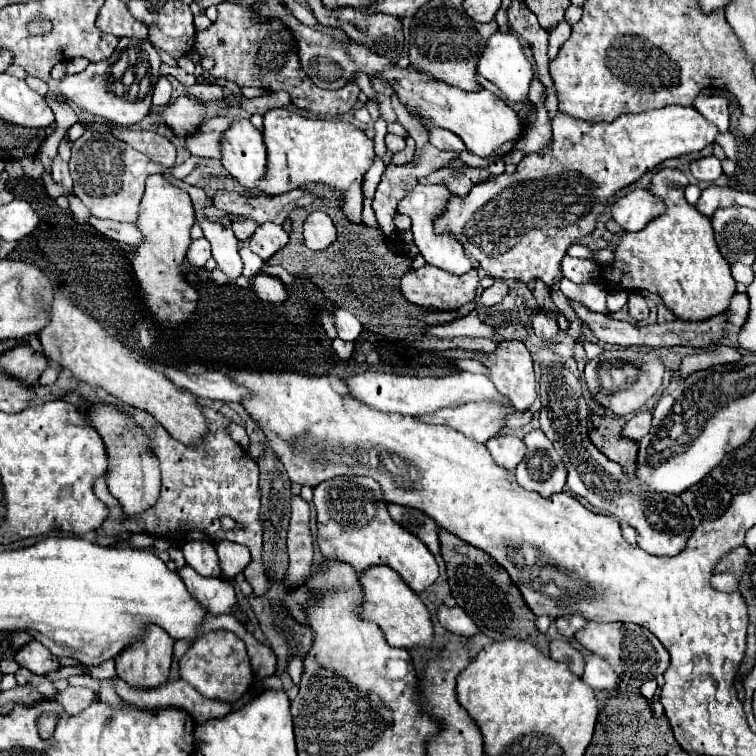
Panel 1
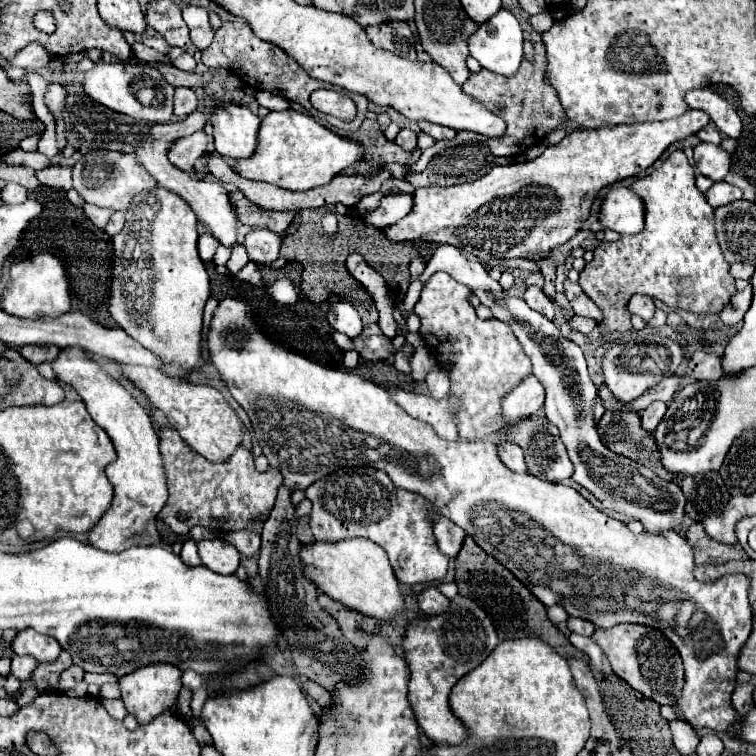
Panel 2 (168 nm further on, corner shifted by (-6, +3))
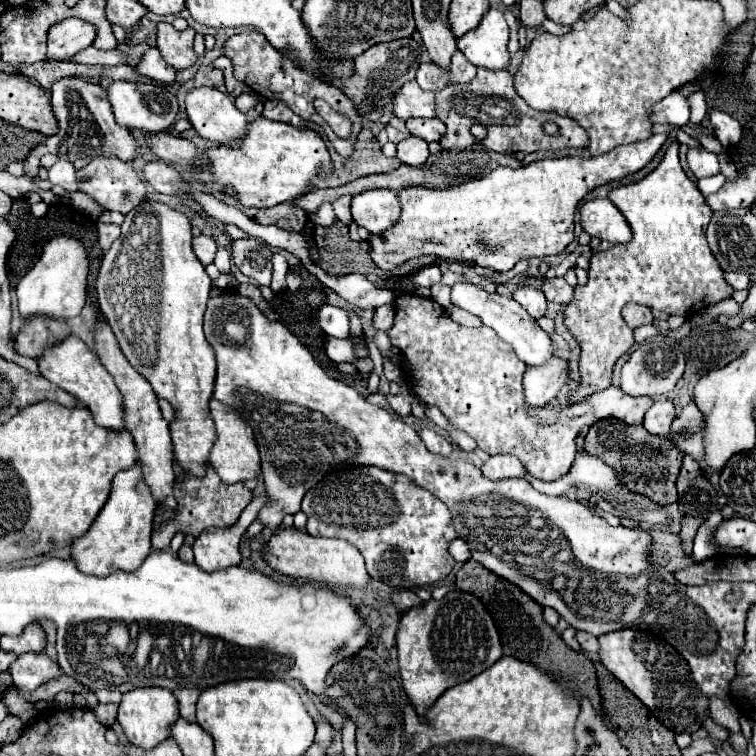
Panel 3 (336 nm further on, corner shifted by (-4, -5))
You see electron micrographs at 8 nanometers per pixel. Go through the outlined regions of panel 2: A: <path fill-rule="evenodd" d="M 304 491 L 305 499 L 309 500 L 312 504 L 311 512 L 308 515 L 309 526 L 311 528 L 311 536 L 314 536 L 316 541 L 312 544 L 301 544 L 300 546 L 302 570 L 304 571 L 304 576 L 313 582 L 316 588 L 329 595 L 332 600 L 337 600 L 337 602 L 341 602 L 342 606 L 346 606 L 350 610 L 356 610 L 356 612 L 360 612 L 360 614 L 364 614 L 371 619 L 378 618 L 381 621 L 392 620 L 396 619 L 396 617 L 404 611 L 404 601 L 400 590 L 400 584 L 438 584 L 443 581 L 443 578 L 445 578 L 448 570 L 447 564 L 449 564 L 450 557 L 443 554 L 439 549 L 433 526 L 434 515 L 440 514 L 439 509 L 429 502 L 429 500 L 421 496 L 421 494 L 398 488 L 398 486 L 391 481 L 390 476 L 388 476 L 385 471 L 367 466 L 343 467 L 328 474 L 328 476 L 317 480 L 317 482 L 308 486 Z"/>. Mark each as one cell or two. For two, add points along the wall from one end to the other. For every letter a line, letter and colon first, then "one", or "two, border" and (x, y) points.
A: two, border (316, 541), (336, 541), (355, 536), (369, 538), (385, 552), (393, 575), (400, 583)

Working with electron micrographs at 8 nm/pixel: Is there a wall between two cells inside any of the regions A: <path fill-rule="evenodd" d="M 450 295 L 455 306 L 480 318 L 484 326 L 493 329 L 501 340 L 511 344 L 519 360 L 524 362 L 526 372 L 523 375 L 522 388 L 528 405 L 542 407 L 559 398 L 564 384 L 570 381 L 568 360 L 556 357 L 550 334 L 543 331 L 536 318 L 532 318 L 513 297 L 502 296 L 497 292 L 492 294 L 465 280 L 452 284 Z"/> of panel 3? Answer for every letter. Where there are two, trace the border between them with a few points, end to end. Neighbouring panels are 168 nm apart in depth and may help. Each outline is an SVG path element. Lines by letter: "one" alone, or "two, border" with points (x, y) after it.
A: two, border (555, 357), (553, 356), (540, 366), (526, 367)

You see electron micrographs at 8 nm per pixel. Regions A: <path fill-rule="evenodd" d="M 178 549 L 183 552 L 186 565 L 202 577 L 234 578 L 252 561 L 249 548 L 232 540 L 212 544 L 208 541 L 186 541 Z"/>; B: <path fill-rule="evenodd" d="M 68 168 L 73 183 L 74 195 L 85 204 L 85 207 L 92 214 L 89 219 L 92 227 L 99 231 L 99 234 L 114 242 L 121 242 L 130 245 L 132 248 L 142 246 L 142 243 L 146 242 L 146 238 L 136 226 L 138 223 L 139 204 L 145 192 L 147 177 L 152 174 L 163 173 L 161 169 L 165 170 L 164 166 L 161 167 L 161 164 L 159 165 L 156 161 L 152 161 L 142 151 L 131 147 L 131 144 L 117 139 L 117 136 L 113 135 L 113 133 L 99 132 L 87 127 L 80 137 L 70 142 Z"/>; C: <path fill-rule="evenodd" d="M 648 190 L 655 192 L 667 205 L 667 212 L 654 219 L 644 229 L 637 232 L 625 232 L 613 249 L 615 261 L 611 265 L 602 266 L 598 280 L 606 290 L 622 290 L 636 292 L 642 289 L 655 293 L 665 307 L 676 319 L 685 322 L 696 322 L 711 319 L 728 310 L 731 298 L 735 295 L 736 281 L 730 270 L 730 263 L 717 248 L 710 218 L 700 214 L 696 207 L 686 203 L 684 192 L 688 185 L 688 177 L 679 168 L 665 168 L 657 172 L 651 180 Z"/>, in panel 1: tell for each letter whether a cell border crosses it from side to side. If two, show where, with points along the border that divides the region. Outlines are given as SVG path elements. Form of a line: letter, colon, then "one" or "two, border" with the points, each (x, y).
A: two, border (214, 544), (213, 547), (216, 551), (218, 566), (222, 576)
B: two, border (92, 217), (125, 221), (135, 225)
C: one

